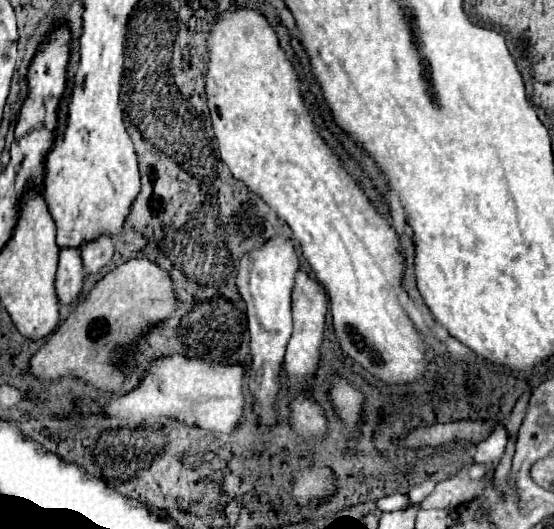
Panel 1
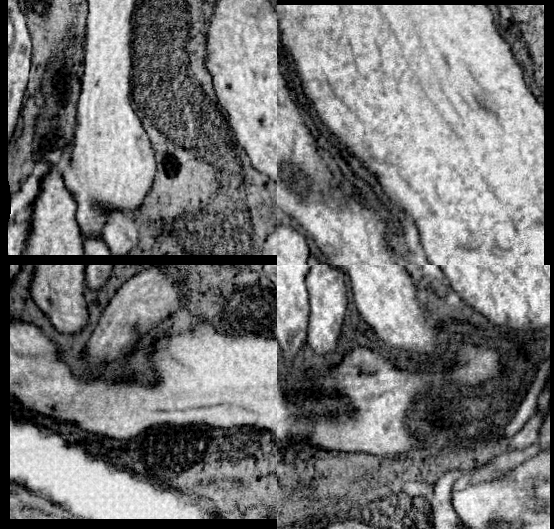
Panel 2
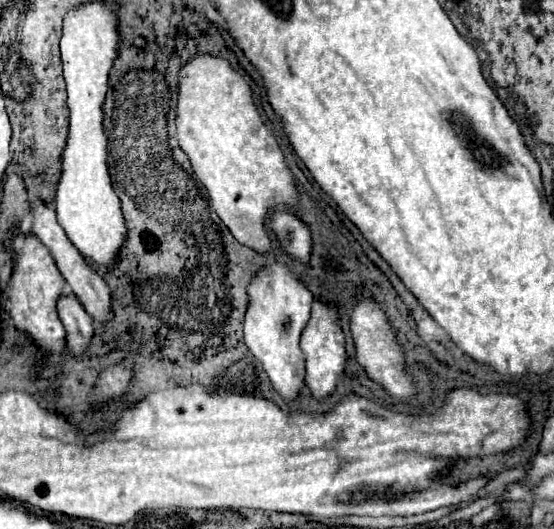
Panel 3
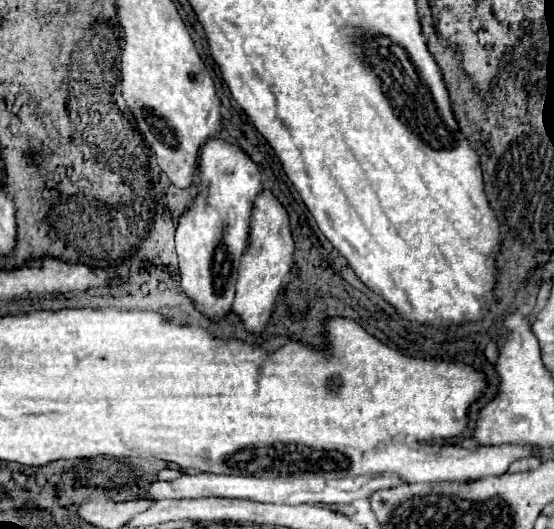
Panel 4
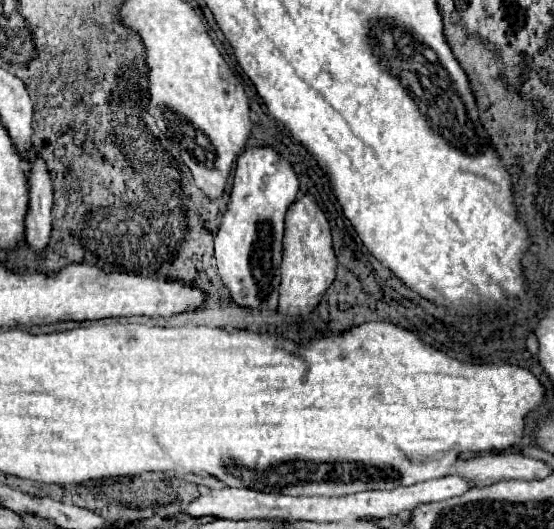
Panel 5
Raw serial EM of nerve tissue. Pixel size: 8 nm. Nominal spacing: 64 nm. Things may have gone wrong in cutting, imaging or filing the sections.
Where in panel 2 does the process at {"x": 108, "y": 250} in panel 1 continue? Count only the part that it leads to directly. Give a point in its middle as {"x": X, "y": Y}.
{"x": 123, "y": 236}

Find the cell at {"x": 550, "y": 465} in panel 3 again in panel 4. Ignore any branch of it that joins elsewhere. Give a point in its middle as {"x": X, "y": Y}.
{"x": 526, "y": 411}

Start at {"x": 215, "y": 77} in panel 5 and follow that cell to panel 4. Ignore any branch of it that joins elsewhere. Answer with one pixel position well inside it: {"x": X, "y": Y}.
{"x": 177, "y": 108}

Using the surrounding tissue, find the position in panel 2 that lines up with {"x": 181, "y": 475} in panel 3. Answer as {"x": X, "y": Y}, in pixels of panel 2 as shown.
{"x": 192, "y": 398}

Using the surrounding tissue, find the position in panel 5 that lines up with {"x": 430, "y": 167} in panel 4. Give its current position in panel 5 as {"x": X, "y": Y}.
{"x": 469, "y": 175}

